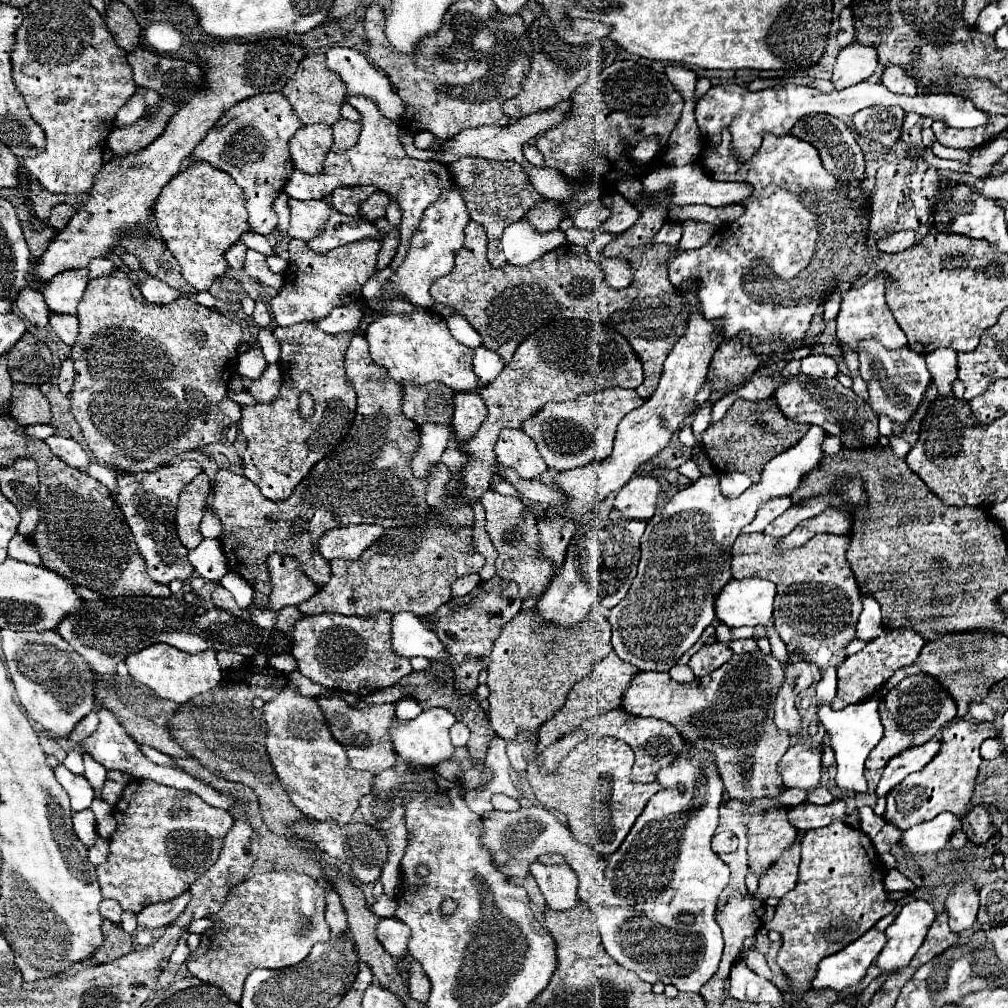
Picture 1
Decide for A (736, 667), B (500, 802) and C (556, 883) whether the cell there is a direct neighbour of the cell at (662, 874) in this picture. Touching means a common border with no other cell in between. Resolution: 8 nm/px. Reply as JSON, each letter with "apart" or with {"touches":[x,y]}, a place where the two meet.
{"A":{"touches":[714,760]},"B":{"touches":[505,810]},"C":{"touches":[577,878]}}

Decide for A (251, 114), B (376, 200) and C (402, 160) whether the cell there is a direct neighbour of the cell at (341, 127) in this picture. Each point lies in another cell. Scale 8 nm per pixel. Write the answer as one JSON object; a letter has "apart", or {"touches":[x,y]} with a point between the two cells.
{"A":"apart","B":"apart","C":{"touches":[354,143]}}

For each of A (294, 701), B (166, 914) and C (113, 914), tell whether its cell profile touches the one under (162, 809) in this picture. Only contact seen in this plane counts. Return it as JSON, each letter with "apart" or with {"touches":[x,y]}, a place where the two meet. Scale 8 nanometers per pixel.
{"A":"apart","B":{"touches":[163,901]},"C":{"touches":[115,901]}}

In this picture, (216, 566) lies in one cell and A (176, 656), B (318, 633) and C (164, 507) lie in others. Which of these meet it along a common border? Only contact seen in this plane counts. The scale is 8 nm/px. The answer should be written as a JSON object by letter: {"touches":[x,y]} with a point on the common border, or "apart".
{"A":"apart","B":"apart","C":{"touches":[189,560]}}

